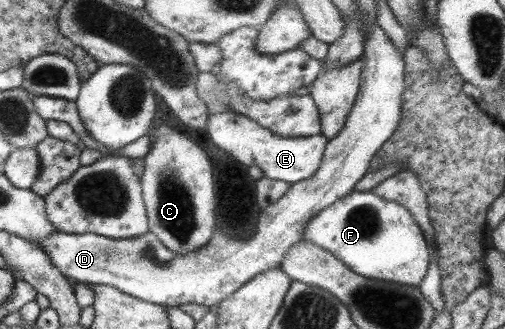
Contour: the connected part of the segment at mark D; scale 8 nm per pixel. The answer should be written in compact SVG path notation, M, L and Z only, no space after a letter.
M359 16L363 20L363 46L361 54L360 87L356 100L350 112L344 120L340 132L331 140L327 140L324 152L316 172L310 178L300 180L289 185L288 190L274 204L260 210L254 231L244 235L244 239L230 239L222 232L216 230L212 238L200 249L188 253L172 253L152 234L146 233L127 239L109 239L94 233L68 234L54 232L50 236L44 236L40 242L33 242L44 255L48 256L50 263L68 280L78 283L98 284L112 286L128 296L166 306L180 306L180 304L200 304L208 308L218 304L237 288L248 283L254 276L266 270L280 266L286 249L291 244L302 241L302 230L306 222L316 216L323 208L336 202L339 198L350 194L354 185L368 171L370 160L375 156L386 140L395 132L400 122L400 96L404 88L404 64L403 55L398 53L386 34L367 16Z

